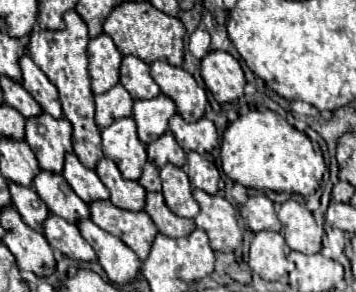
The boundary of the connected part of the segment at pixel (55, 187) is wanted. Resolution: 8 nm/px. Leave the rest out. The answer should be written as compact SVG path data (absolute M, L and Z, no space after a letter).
M41 169L35 179L33 187L39 193L39 197L45 201L51 213L61 215L63 219L69 219L71 223L77 223L83 217L89 217L87 203L75 195L75 191L65 183L63 175L53 175L51 171Z

